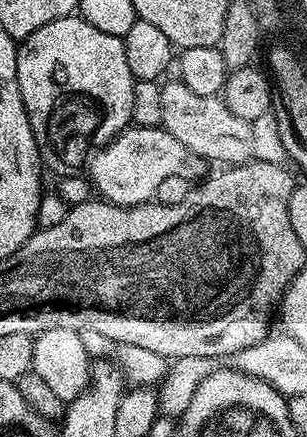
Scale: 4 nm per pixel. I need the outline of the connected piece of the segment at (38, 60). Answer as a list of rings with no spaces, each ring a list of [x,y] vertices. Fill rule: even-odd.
[[[77,16],[69,18],[57,18],[52,24],[44,24],[44,28],[36,28],[28,37],[21,39],[18,46],[18,59],[16,60],[16,76],[20,84],[20,96],[24,100],[24,112],[28,112],[28,124],[32,124],[32,136],[38,145],[38,156],[43,167],[46,166],[57,176],[74,176],[78,170],[89,163],[92,155],[101,150],[113,140],[116,135],[122,133],[132,122],[132,96],[134,95],[135,76],[132,68],[128,68],[128,56],[124,52],[124,41],[116,36],[108,36],[108,32],[100,32],[100,28],[92,28],[88,20]]]

